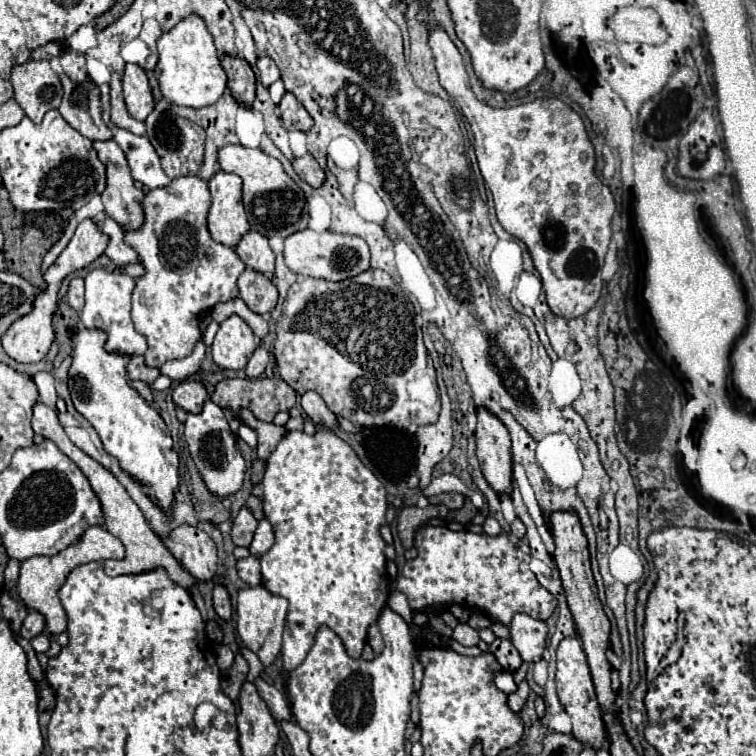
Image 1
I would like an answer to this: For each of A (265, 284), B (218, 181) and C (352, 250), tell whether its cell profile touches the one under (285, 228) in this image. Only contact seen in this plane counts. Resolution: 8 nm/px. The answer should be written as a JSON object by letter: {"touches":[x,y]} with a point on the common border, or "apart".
{"A":"apart","B":{"touches":[241,193]},"C":{"touches":[296,231]}}

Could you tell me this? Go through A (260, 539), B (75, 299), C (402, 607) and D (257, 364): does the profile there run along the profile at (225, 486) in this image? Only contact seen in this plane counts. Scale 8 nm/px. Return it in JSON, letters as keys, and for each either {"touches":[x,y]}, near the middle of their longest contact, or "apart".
{"A":"apart","B":"apart","C":"apart","D":"apart"}

